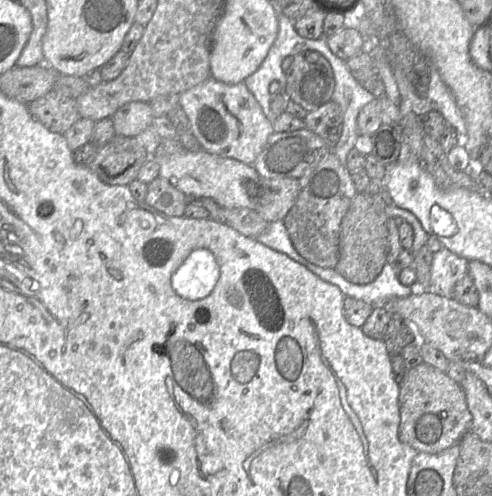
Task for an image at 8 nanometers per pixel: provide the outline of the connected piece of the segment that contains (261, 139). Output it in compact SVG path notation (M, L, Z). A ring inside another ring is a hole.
M210 76L182 92L179 102L202 149L217 156L251 165L269 136L274 133L272 121L264 114L261 105L244 82L227 84Z

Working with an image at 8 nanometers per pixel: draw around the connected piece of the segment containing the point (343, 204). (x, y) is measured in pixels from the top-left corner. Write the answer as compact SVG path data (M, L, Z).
M334 152L327 153L320 162L299 178L298 198L283 219L295 250L310 263L335 268L339 259L341 222L357 194L352 174Z

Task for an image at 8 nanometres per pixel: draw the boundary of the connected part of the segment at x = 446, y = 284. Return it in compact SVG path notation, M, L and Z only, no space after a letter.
M445 247L434 253L427 290L452 298L455 284L468 274L468 262Z

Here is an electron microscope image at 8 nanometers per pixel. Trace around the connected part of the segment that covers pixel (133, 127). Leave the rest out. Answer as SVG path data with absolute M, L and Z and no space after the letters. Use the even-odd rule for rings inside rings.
M132 101L119 108L111 119L116 135L136 137L151 126L154 115L148 102Z

